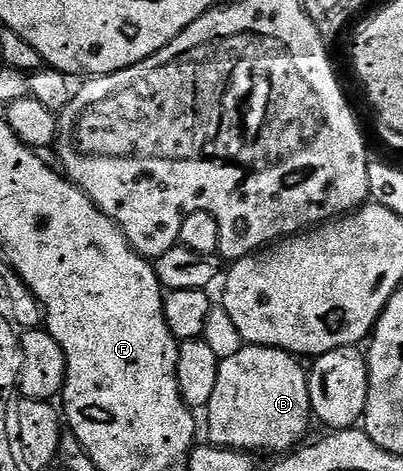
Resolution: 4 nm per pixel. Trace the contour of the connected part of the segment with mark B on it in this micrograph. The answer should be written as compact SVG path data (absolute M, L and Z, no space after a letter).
M246 345L238 353L234 353L234 357L221 359L220 368L218 369L218 382L214 384L214 393L210 397L206 408L206 414L208 414L208 435L212 438L209 440L217 447L229 447L235 451L247 451L249 453L261 453L260 451L291 452L301 442L299 439L307 433L308 422L313 422L314 419L312 406L310 405L310 393L306 386L308 382L308 371L305 368L300 368L300 363L301 360L289 352L280 351L276 347L257 347L255 345Z

